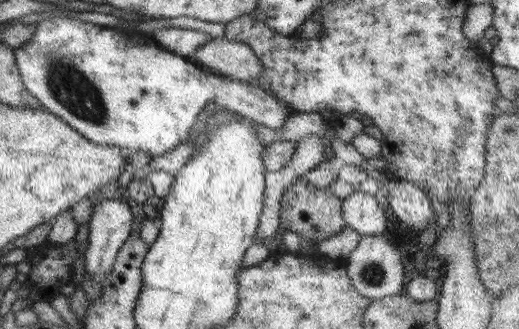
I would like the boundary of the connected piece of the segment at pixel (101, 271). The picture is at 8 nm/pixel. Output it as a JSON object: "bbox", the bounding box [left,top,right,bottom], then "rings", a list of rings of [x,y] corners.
{"bbox":[85,198,134,282],"rings":[[[121,198],[102,201],[93,208],[89,225],[90,234],[88,236],[88,248],[85,253],[85,270],[89,272],[88,278],[90,280],[104,282],[104,278],[110,276],[111,266],[116,262],[118,250],[121,250],[124,242],[131,236],[134,221],[130,205]]]}

